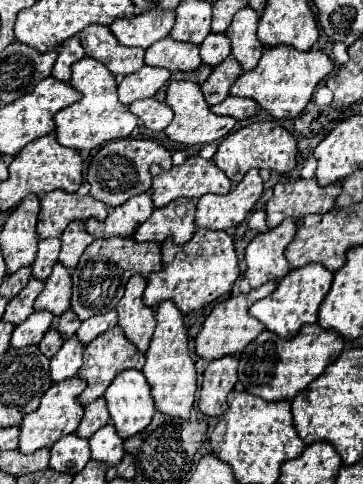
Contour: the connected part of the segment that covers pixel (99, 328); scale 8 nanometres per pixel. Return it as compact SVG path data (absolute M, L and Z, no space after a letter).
M107 312L107 314L99 314L95 318L85 320L79 330L75 332L75 336L81 340L83 346L87 346L91 340L95 340L99 334L103 334L105 330L117 326L117 312Z

